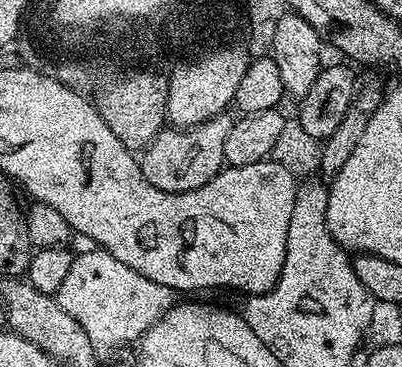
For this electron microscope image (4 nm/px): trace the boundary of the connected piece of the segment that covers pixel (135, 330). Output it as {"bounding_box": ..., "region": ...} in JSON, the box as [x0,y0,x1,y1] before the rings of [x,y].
{"bounding_box":[55,246,175,350],"region":[[[96,246],[90,249],[90,252],[78,251],[74,255],[71,270],[55,298],[59,306],[83,326],[87,338],[91,338],[98,349],[112,350],[132,345],[174,307],[175,293],[167,286],[159,286],[159,282],[151,282],[151,278],[143,278],[139,270],[131,270],[131,266],[119,262],[119,258],[110,252]]]}

